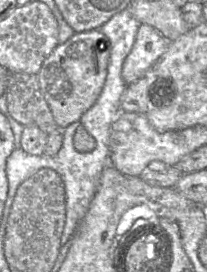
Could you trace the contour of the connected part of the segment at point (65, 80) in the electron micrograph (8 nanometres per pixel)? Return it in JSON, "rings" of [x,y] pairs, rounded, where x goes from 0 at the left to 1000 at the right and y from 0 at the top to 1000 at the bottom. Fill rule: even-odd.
{"rings":[[[444,107],[362,118],[213,221],[174,276],[193,331],[285,474],[304,478],[377,445],[483,353],[517,279],[531,191],[527,143],[483,107]]]}

